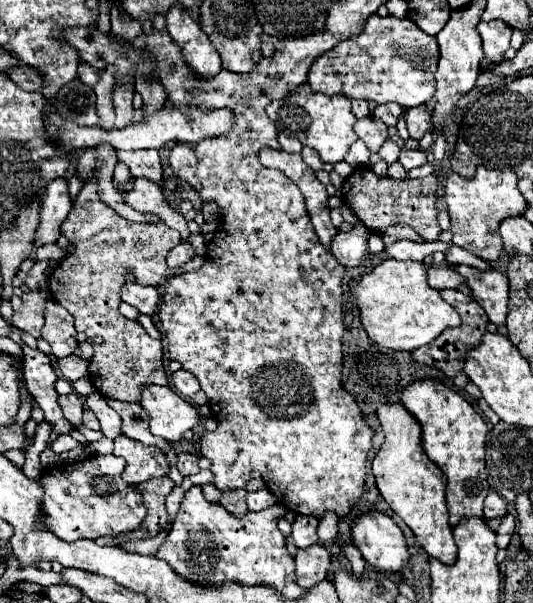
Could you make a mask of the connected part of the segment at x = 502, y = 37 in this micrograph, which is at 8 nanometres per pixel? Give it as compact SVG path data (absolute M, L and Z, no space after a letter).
M492 19L492 21L486 21L486 23L480 21L478 33L484 41L484 55L486 55L486 59L482 61L482 69L488 71L504 59L504 53L510 47L512 27L504 21L500 21L500 19Z

